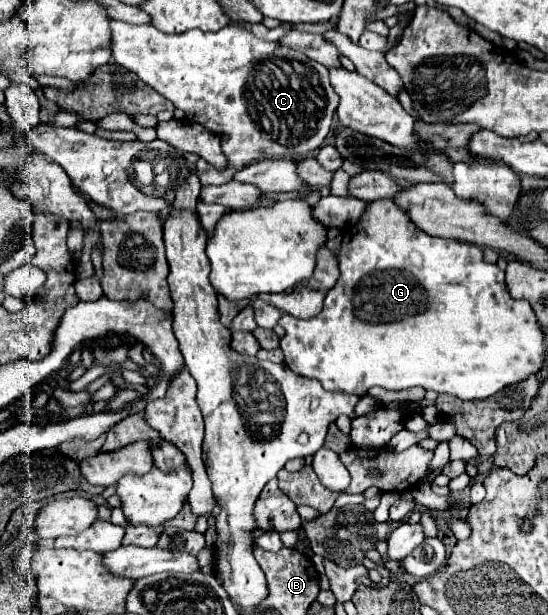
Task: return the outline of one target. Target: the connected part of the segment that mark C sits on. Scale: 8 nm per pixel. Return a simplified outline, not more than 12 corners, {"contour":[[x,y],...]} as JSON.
{"contour":[[113,21],[111,57],[219,135],[225,169],[321,147],[327,67],[243,27]]}

